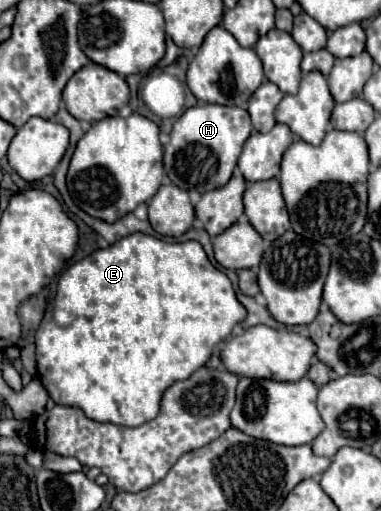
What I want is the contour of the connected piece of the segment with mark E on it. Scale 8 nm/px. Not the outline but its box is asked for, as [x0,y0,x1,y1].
[35,233,247,427]

